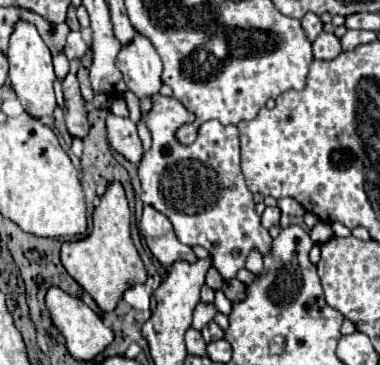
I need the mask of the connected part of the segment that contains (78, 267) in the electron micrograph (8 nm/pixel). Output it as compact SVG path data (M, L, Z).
M111 182L93 212L91 234L83 240L65 242L61 246L61 262L65 270L81 284L81 288L97 302L103 312L111 312L127 288L147 280L147 270L129 234L129 222L131 210L125 198L125 190L121 182Z

